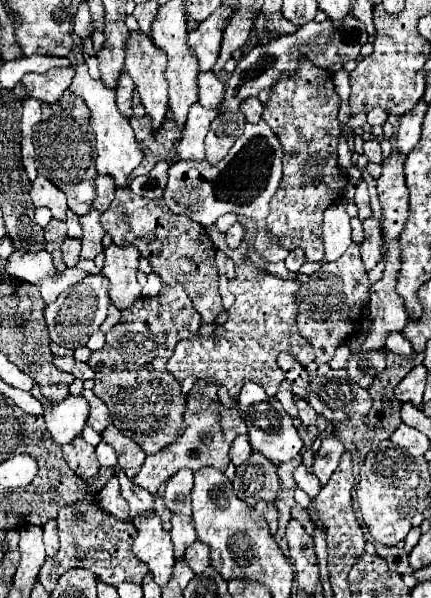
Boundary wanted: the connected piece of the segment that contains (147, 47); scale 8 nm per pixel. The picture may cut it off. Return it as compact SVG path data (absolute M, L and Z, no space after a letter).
M130 32L128 38L128 56L126 56L126 72L132 76L136 92L146 108L146 114L152 118L152 130L158 130L166 118L168 110L168 80L166 80L166 56L158 48L154 48L152 40L144 32Z

